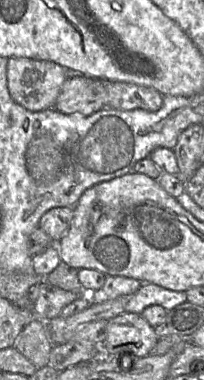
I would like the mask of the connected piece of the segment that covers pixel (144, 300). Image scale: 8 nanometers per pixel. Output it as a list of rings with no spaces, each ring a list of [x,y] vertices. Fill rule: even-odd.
[[[143,283],[129,296],[124,312],[141,314],[150,305],[160,305],[169,311],[186,301],[184,291],[173,291],[152,283]]]

